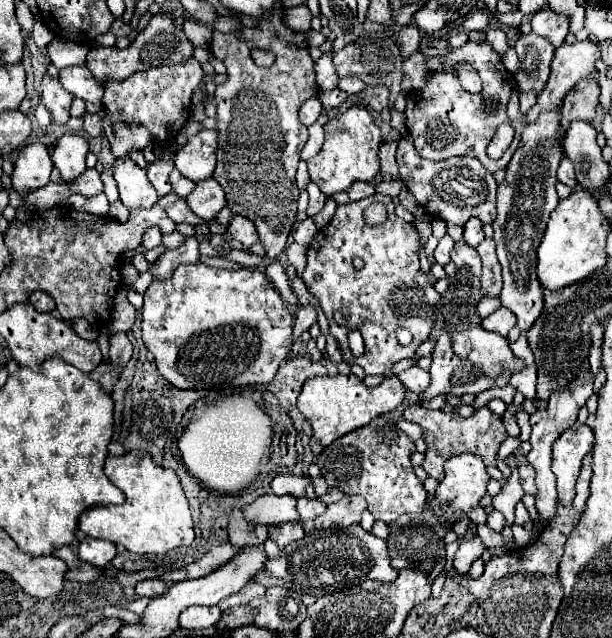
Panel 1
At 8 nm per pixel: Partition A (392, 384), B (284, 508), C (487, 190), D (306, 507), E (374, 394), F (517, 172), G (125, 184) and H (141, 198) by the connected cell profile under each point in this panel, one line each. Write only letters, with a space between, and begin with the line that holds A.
A E
B
C
D
F
G H

